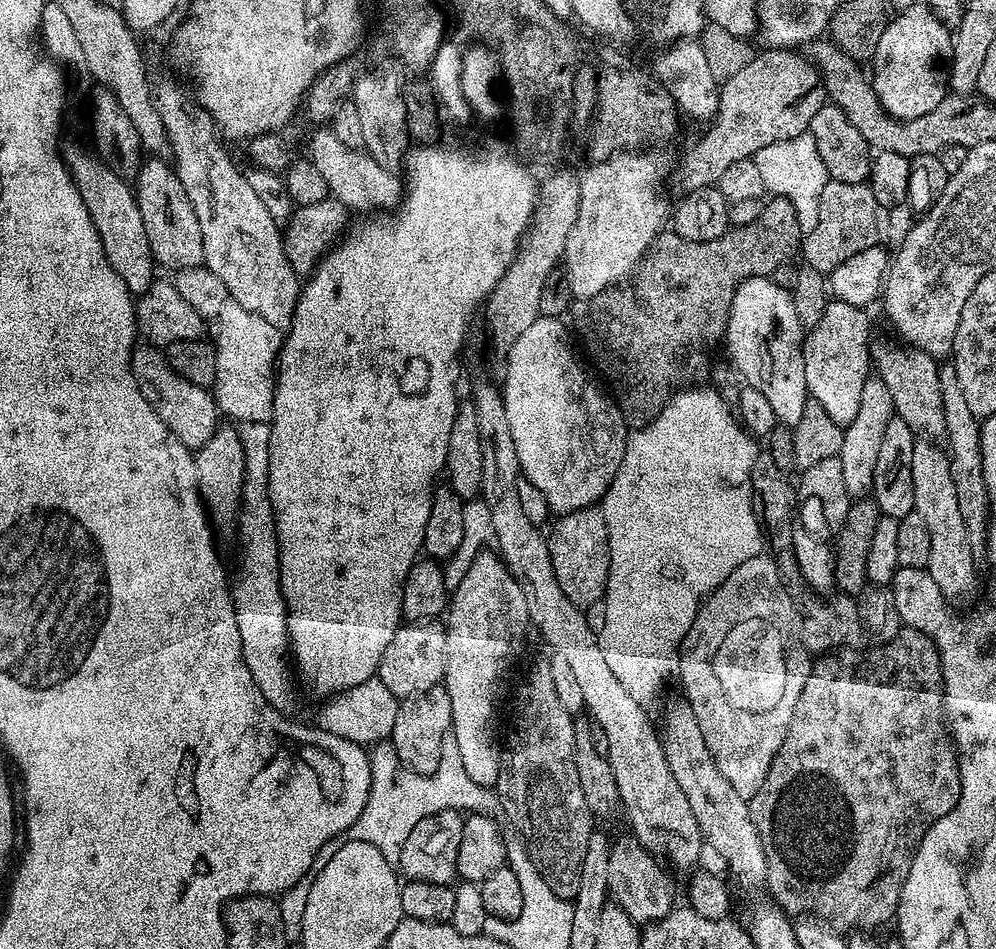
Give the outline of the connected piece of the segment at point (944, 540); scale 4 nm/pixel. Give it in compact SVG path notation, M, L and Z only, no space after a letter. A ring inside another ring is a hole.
M917 442L914 446L914 511L922 514L930 529L930 562L926 570L946 599L956 602L975 594L978 562L972 556L966 526L958 510L958 497L954 491L954 478L950 478L948 456L943 447L935 448L932 444L935 443Z

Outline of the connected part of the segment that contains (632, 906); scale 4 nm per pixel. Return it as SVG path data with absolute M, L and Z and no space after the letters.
M628 838L624 845L613 847L610 854L609 893L615 904L626 910L635 924L647 926L666 918L674 907L672 880L664 873L665 865L644 849L635 838Z

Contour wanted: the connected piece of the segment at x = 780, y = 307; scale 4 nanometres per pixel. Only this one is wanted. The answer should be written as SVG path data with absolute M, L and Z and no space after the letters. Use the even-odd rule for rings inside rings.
M752 276L736 287L736 293L728 315L726 345L732 355L732 364L744 375L747 387L766 394L774 409L777 421L784 426L794 426L802 418L802 410L809 400L806 386L806 366L804 365L804 338L806 329L798 322L798 310L792 301L792 293L787 287L775 284L775 279L767 276Z

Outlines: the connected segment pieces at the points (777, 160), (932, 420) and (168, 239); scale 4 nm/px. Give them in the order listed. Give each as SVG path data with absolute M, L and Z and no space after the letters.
M807 132L797 138L771 143L770 146L758 150L753 160L761 173L765 189L781 199L788 200L794 206L801 233L807 234L814 230L814 227L818 226L818 202L829 179L812 134Z
M880 344L871 349L870 356L874 361L875 375L882 382L886 382L886 390L890 390L895 415L900 416L906 422L906 426L910 426L913 432L924 438L943 437L942 386L937 361L927 356L921 348L899 347Z
M164 158L148 159L141 163L134 184L138 210L142 210L142 226L146 226L146 242L150 242L153 261L159 267L161 264L171 270L203 264L202 226L198 226L198 214L194 214L194 206L190 206L190 197L186 195L175 167L169 161L167 164Z

